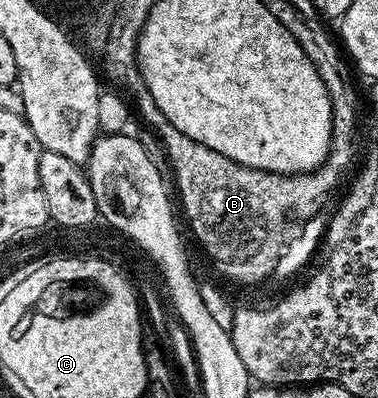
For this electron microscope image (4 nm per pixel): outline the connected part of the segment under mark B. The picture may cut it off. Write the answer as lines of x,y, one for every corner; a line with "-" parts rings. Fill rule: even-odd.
338,63
334,71
321,72
334,114
332,150
326,162
317,170
300,172
296,175
280,175
266,170
254,170
228,157
218,159
220,153
216,153
216,149
208,149
208,145
200,145
184,137
184,133
180,133
176,125
172,125
168,117
160,113
156,101
152,101
152,93
148,93
148,85
144,85
141,77
135,78
129,84
128,92
130,91
131,95
129,98
136,104
136,111
142,123
156,132
164,148
165,158
169,162
174,162
174,175
178,178
178,191
184,213
189,219
190,229
212,259
215,267
224,276
240,283
258,283
276,271
280,275
292,275
309,261
317,245
319,248
325,234
325,222
317,220
330,195
337,189
338,178
353,165
354,154
358,151
358,91
350,80
351,68
347,67

